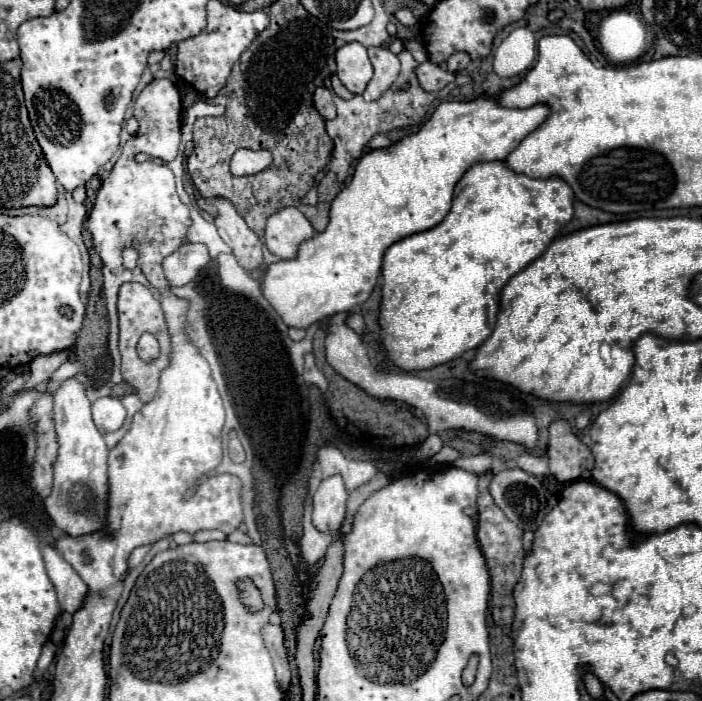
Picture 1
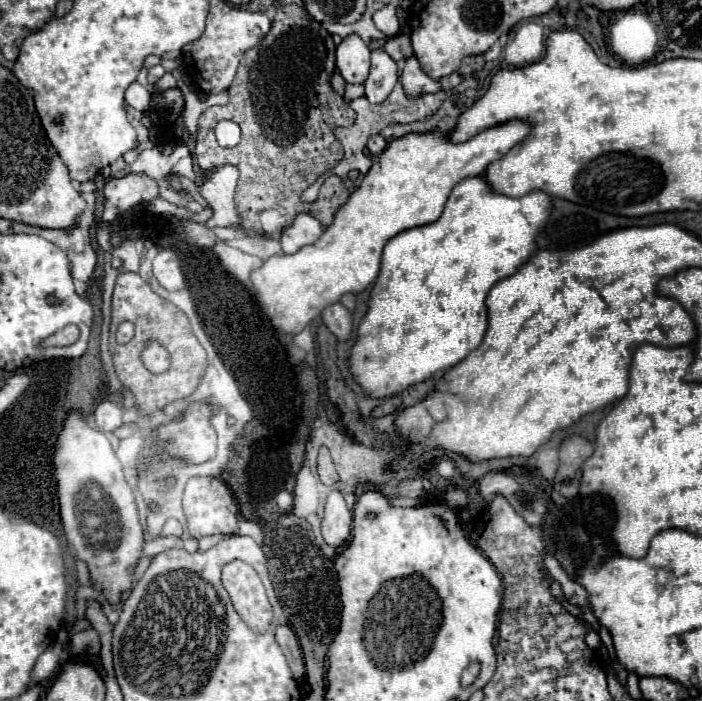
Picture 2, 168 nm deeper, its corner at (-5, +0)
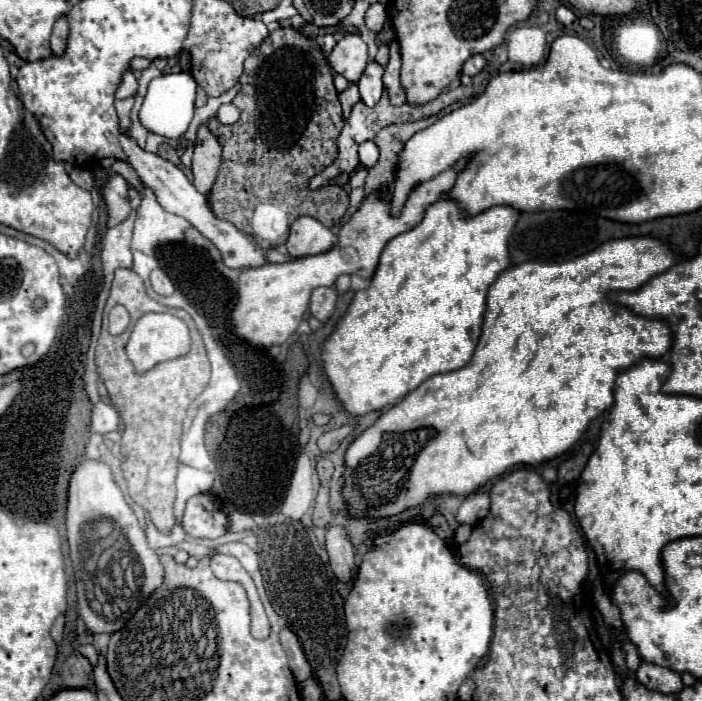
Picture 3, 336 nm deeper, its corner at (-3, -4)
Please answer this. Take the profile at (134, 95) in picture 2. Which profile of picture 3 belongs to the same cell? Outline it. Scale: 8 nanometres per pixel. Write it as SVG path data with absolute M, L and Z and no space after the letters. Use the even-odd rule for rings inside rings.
M124 71L124 73L122 73L122 81L120 81L118 89L116 89L116 99L132 97L132 95L136 95L136 89L138 89L136 77L132 75L132 71Z

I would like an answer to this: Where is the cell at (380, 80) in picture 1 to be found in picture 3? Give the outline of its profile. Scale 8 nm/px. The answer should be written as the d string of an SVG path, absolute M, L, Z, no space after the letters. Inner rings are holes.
M370 61L358 81L358 89L360 89L360 97L368 107L374 107L378 103L378 99L384 93L384 83L382 83L382 73L384 67L378 65L376 61Z

